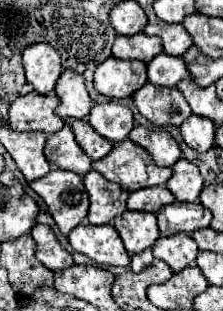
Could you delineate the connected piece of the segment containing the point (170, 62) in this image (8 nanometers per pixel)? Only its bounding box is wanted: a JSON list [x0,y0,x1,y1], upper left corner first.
[148,53,190,87]

